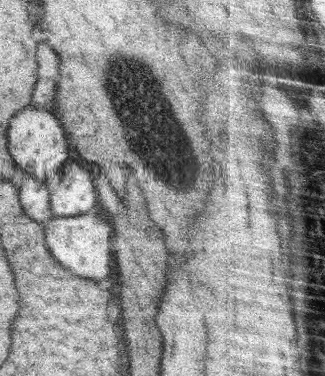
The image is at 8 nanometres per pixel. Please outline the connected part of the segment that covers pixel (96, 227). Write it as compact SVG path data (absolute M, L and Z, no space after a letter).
M98 210L77 216L52 216L44 223L44 232L47 248L71 273L91 280L101 280L110 274L113 228L104 212Z

